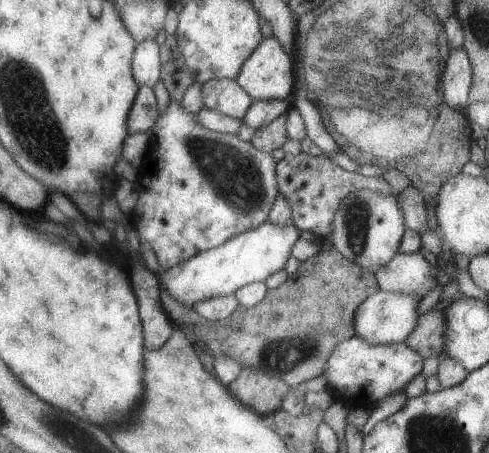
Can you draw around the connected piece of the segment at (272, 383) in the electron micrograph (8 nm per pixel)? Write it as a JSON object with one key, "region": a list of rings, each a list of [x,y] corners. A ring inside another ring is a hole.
{"region":[[[244,368],[228,389],[240,402],[261,416],[282,409],[283,400],[290,390],[282,379]]]}

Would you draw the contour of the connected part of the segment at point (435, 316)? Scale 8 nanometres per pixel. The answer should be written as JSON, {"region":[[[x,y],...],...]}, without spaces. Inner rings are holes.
{"region":[[[443,311],[420,314],[412,332],[403,340],[424,360],[440,356],[444,350],[445,318]]]}

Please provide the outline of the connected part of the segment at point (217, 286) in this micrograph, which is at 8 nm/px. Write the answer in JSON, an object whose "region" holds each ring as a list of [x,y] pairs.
{"region":[[[269,220],[255,229],[240,233],[219,247],[197,252],[192,258],[165,269],[160,275],[166,291],[179,302],[193,307],[212,297],[234,295],[236,290],[250,283],[265,282],[268,276],[284,269],[293,244],[300,237],[292,225],[275,225]]]}

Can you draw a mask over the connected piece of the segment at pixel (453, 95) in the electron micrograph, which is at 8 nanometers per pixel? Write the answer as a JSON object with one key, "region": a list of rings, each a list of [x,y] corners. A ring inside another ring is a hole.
{"region":[[[465,48],[451,49],[448,52],[441,87],[450,108],[466,110],[469,105],[469,90],[473,79],[473,70]]]}

